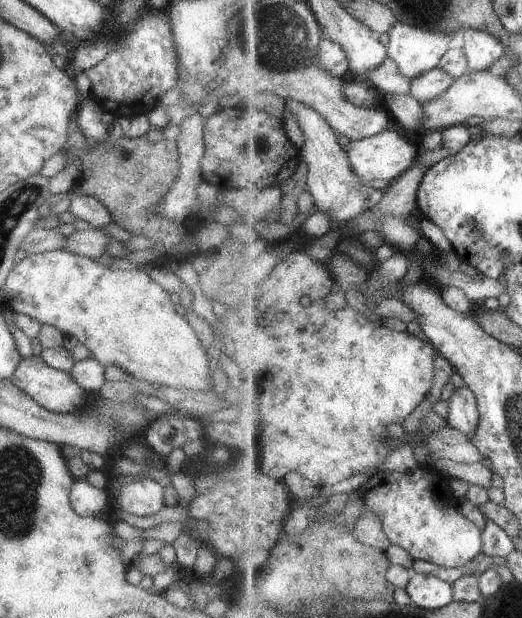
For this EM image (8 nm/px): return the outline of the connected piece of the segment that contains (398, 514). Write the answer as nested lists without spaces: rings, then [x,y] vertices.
[[[409,463],[403,471],[379,470],[352,492],[364,502],[361,514],[378,515],[390,543],[406,549],[414,559],[443,567],[459,567],[482,553],[482,530],[459,511],[461,500],[451,493],[448,476],[434,466]]]

